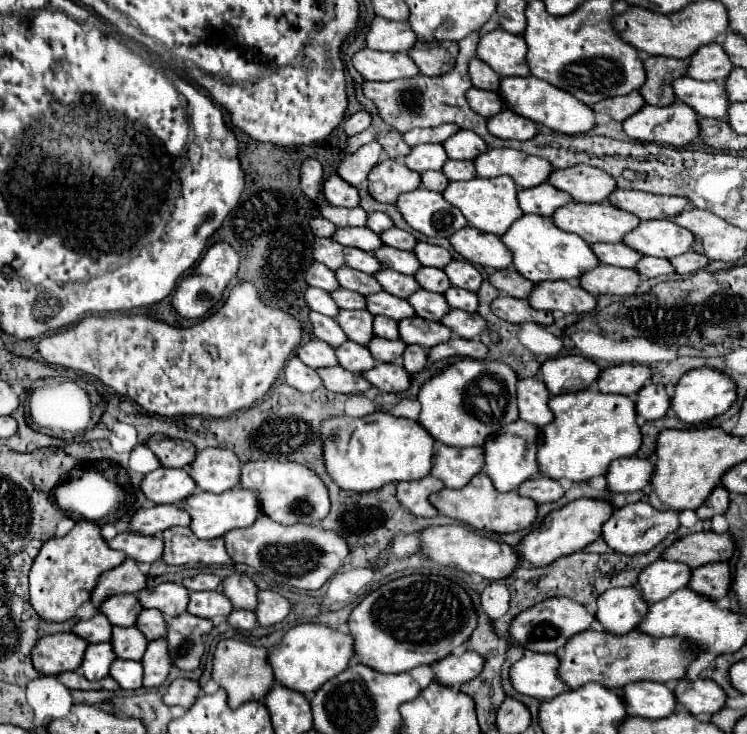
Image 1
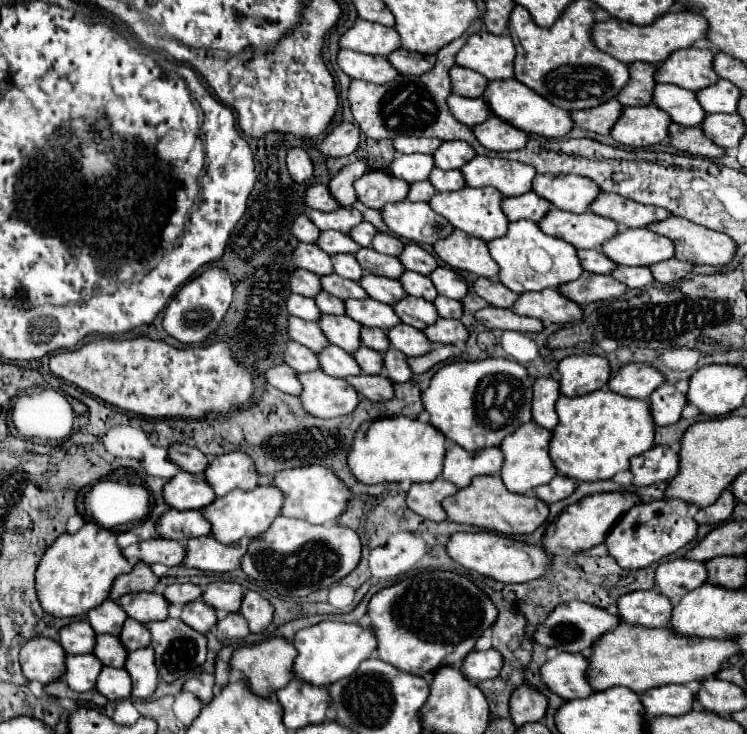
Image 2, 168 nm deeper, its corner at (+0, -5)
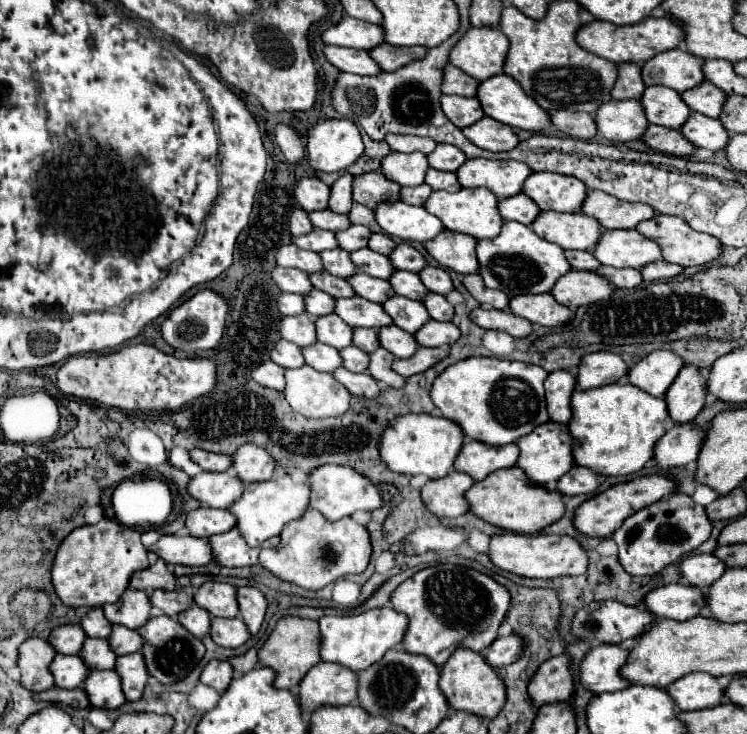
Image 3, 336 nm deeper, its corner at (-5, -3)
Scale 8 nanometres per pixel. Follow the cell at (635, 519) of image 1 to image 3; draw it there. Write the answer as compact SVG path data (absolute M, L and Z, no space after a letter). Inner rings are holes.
M673 493L661 501L643 507L633 513L615 533L613 541L619 547L619 563L631 575L653 575L669 563L679 561L683 555L697 549L709 539L711 521L705 517L705 509L697 505L689 495Z

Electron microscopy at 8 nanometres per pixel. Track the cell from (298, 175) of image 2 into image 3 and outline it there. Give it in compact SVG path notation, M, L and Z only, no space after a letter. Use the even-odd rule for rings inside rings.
M279 125L275 133L277 133L277 143L279 143L285 159L287 159L289 163L297 165L297 163L305 157L305 147L303 147L303 143L299 141L297 133L295 133L291 127L287 127L287 125Z

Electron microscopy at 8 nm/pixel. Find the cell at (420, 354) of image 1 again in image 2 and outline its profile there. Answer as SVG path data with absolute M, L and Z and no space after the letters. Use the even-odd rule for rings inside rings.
M390 347L384 355L384 375L392 381L392 383L406 383L412 379L412 371L410 367L406 365L406 357L396 351L394 347Z

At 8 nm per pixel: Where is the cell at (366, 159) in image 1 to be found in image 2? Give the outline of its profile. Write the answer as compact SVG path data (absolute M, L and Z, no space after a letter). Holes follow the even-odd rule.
M356 161L352 165L346 165L344 169L340 169L328 183L328 189L332 193L332 197L340 203L340 207L350 207L356 201L356 191L354 191L354 181L360 179L366 171L366 163L364 161Z

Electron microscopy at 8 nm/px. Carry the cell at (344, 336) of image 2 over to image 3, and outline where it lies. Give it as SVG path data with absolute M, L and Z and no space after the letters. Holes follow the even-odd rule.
M335 313L323 315L317 319L317 339L335 349L345 349L353 345L353 327L341 321Z

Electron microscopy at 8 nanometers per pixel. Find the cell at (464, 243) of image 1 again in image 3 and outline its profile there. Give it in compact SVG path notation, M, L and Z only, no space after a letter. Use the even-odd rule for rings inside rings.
M441 231L435 239L427 241L425 247L429 255L445 269L457 271L457 273L479 273L479 261L475 253L477 239L469 237L465 233L455 231Z

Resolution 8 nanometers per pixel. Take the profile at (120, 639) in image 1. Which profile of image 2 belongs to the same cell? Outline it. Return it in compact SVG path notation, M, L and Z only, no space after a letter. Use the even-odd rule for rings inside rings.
M98 635L92 655L96 655L102 661L102 665L124 667L128 651L122 647L118 637L114 637L114 635Z

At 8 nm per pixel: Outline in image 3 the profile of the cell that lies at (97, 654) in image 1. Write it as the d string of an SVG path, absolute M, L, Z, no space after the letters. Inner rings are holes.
M55 655L51 663L51 673L55 677L55 685L61 689L77 689L83 687L89 667L79 655Z

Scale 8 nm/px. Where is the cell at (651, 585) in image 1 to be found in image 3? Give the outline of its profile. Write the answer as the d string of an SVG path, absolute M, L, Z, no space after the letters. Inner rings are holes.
M691 555L679 563L679 575L687 585L697 589L707 589L725 573L725 565L713 555Z

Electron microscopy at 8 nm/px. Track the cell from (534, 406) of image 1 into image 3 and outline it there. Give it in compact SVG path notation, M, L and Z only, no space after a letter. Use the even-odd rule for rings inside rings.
M553 371L545 379L545 399L551 421L567 425L571 419L571 393L575 389L575 377L567 371Z

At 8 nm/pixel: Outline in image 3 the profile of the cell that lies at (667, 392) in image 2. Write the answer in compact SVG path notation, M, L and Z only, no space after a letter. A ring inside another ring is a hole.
M683 367L665 395L669 417L677 423L689 423L703 409L703 401L705 379L701 377L697 367Z

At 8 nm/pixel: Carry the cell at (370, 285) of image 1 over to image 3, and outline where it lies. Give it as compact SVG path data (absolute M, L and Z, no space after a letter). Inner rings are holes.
M327 271L311 273L309 277L311 277L311 283L313 283L315 289L321 289L321 291L333 295L335 299L339 299L339 297L353 297L355 295L355 291L353 291L353 287L349 285L347 279L335 277L335 275L327 273Z

